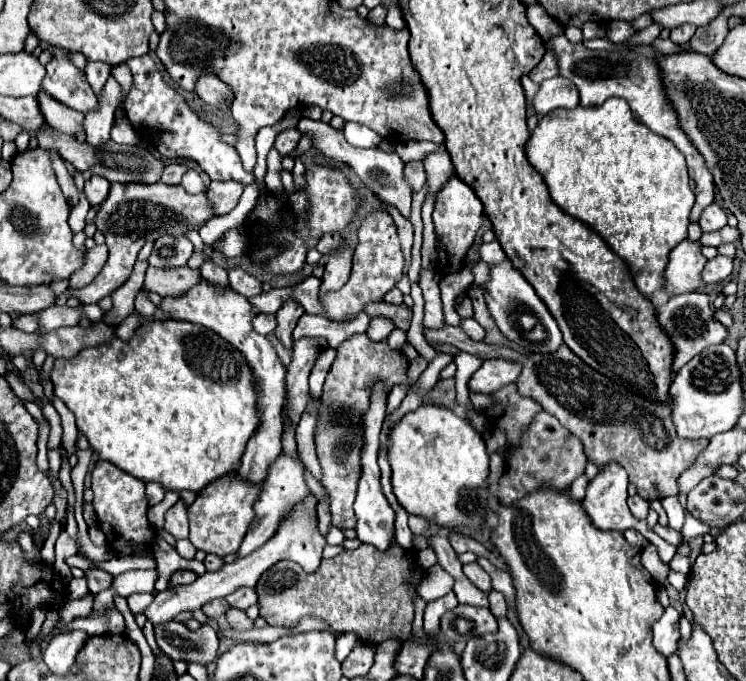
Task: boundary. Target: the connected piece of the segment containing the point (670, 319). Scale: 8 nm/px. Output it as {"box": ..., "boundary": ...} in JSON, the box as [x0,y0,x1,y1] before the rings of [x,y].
{"box":[657,292,727,374],"boundary":[[[687,292],[671,296],[671,300],[657,310],[657,322],[675,348],[673,374],[677,374],[677,370],[681,370],[693,356],[703,352],[707,346],[721,344],[727,336],[727,328],[715,320],[709,308],[709,296],[705,292]]]}

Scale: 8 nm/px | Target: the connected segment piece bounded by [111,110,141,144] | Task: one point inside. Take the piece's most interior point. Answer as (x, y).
(122, 132)

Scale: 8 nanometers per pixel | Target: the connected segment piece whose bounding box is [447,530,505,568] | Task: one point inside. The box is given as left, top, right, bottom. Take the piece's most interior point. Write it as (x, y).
(460, 543)

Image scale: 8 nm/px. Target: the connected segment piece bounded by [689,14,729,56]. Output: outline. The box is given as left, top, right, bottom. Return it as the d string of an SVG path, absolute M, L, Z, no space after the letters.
M721 14L721 16L717 16L711 24L697 28L697 32L693 34L693 38L689 40L689 48L691 48L693 52L711 56L711 54L723 44L727 32L729 32L729 28L727 28L727 18Z

